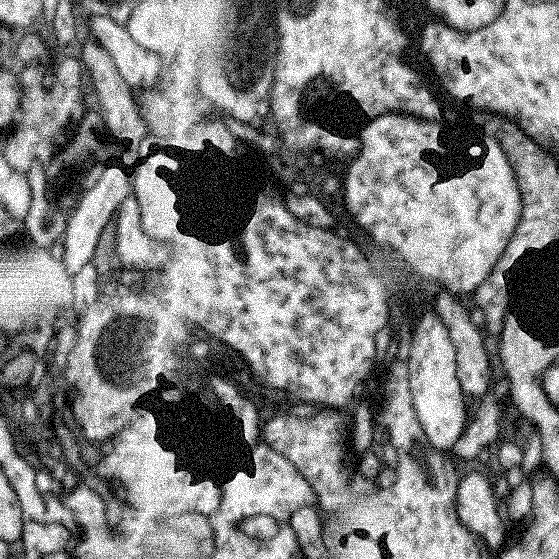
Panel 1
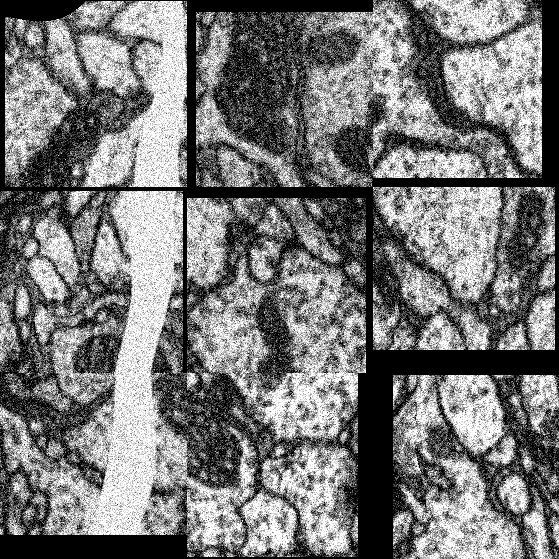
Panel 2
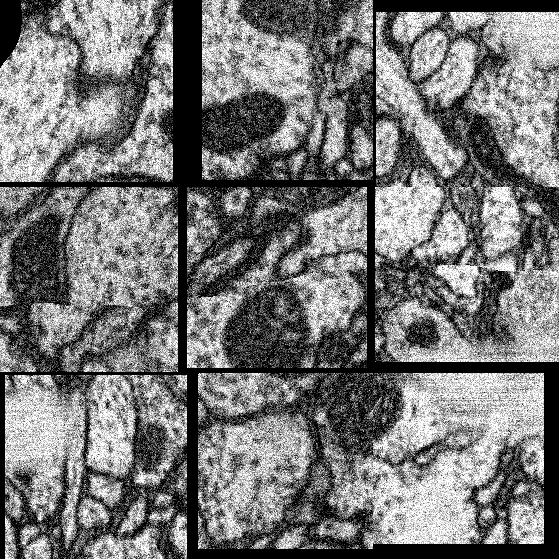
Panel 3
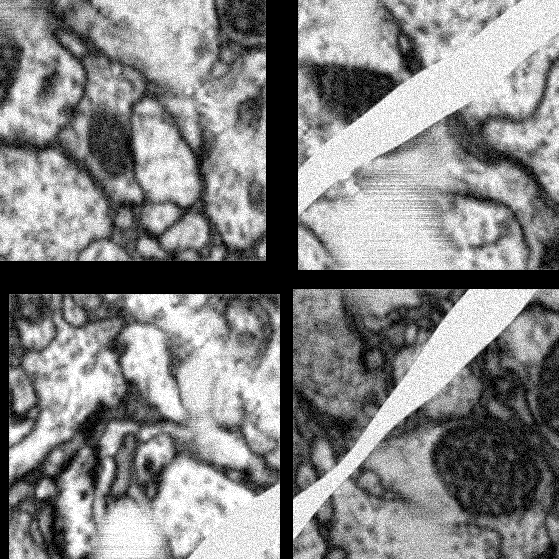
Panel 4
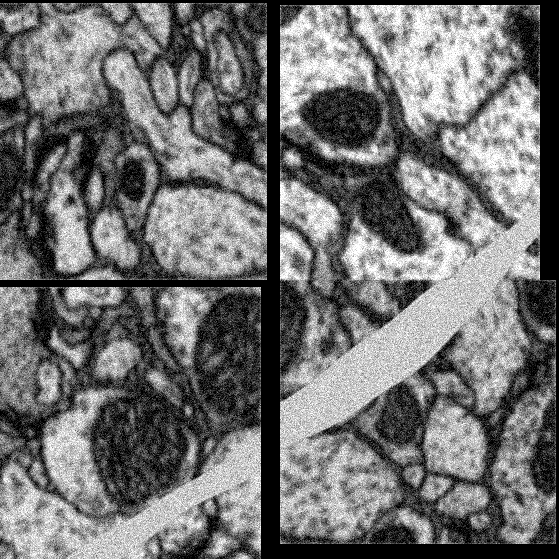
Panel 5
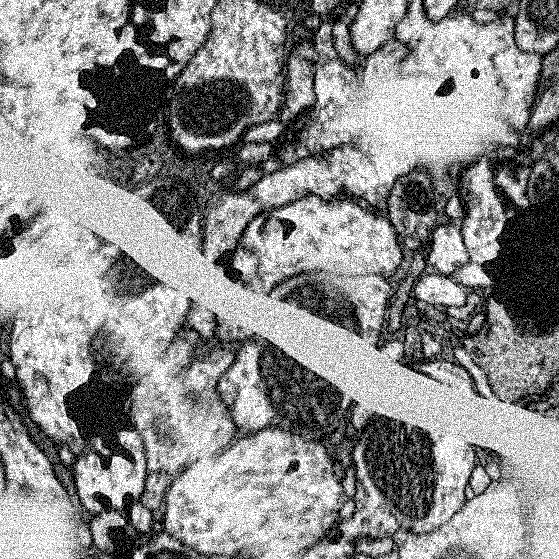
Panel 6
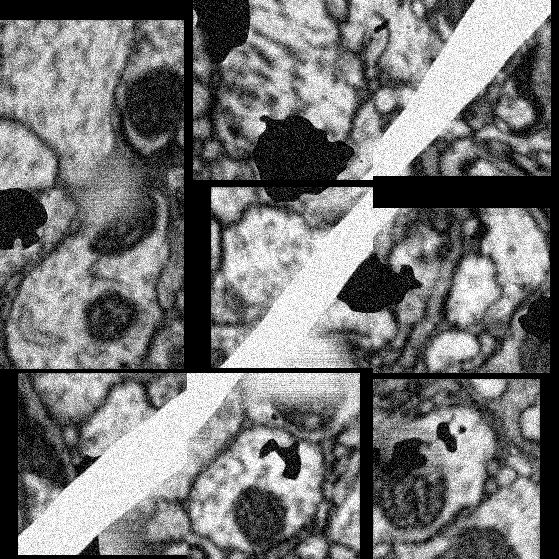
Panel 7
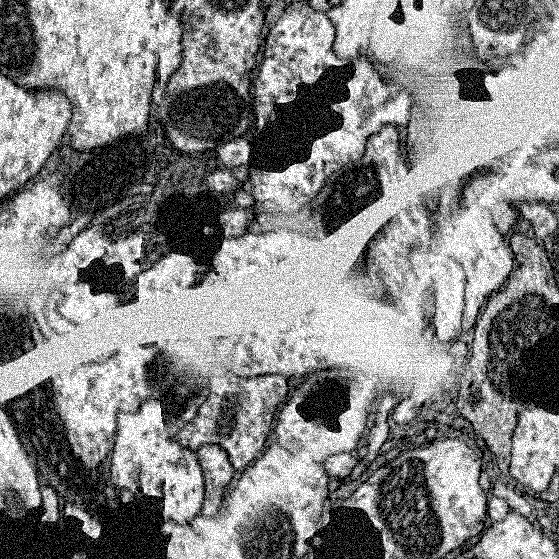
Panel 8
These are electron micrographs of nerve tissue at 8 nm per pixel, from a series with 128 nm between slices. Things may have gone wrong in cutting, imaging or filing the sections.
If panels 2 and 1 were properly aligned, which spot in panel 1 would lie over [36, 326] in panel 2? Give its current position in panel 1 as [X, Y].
[57, 345]

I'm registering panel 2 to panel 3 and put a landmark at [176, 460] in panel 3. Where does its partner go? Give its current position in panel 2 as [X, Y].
[403, 469]

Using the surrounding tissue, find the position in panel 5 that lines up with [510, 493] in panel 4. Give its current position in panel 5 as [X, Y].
[160, 467]

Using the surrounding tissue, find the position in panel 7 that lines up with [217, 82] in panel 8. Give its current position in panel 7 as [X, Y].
[164, 58]

